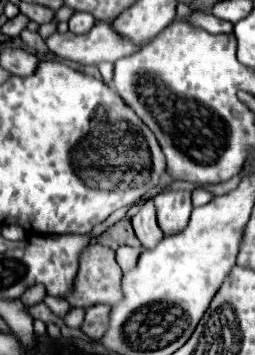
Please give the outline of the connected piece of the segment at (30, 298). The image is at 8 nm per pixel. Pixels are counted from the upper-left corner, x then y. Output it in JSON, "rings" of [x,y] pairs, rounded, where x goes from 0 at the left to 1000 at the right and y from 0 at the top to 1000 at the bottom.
{"rings":[[[133,803],[125,814],[94,820],[94,831],[86,831],[78,842],[86,842],[94,859],[141,859],[141,854],[173,848],[173,837],[180,837],[180,825],[173,825],[173,803]]]}

